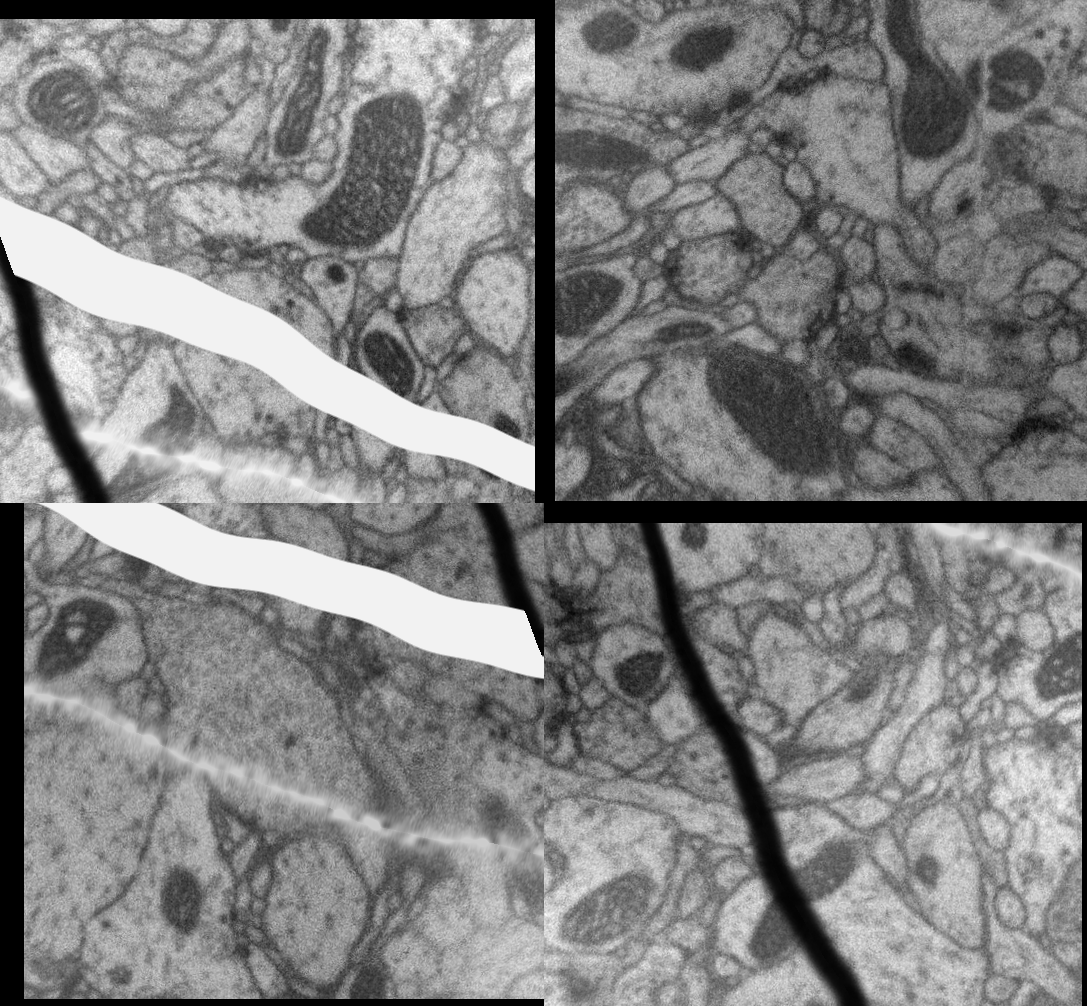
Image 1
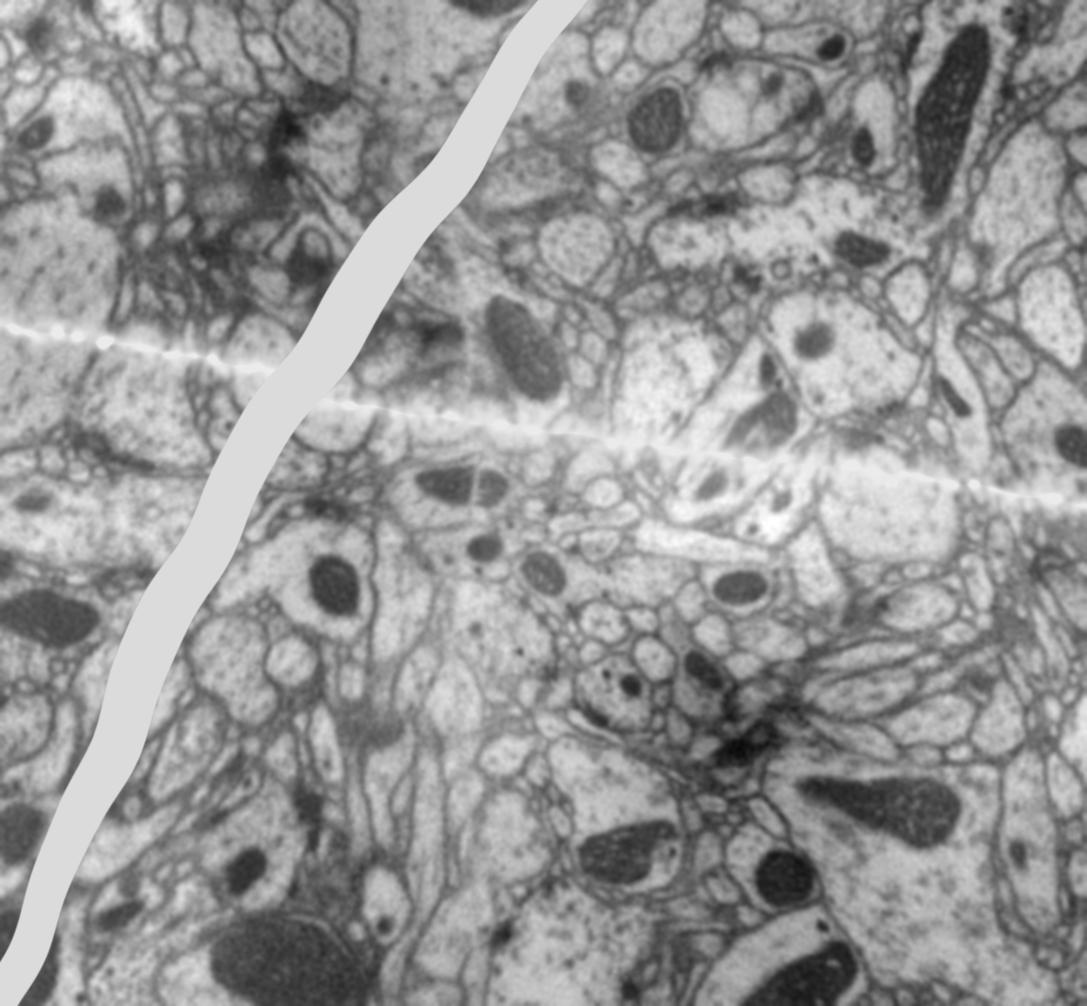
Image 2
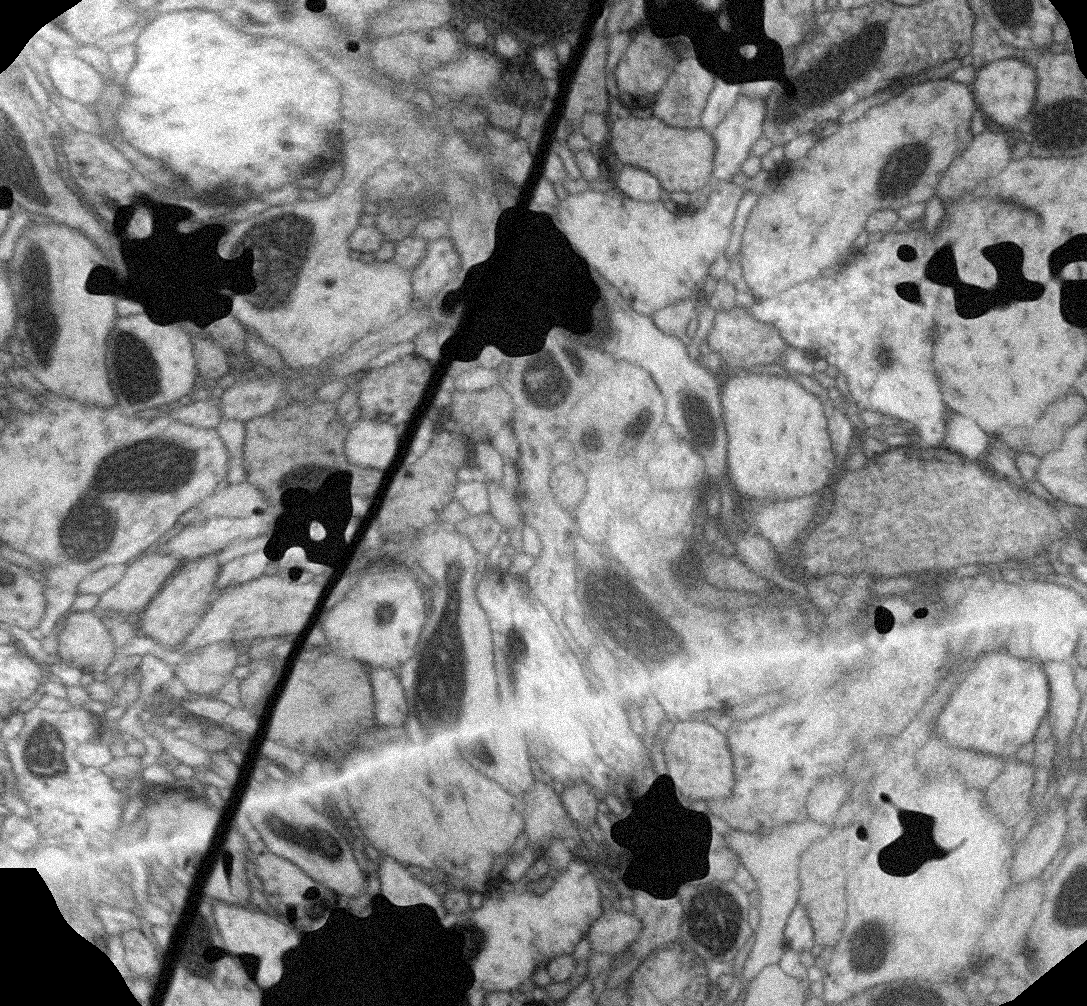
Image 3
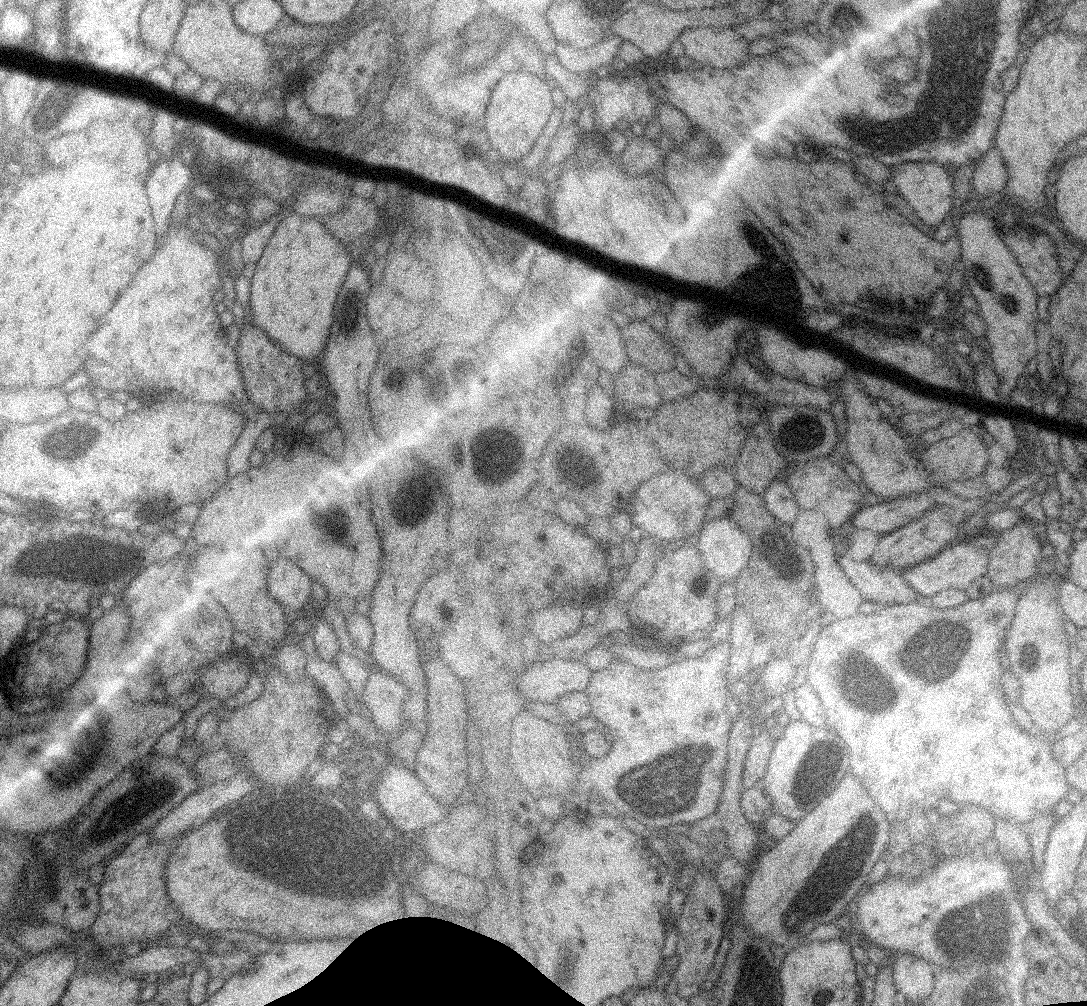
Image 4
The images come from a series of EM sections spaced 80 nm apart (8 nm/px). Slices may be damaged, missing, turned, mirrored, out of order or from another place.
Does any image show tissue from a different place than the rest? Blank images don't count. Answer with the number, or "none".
none

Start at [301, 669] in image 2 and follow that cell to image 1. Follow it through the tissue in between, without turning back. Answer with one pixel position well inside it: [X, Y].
[797, 180]

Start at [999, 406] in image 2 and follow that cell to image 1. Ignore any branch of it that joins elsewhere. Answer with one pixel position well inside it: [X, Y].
[435, 332]

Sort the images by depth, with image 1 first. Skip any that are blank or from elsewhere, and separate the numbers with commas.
1, 3, 4, 2

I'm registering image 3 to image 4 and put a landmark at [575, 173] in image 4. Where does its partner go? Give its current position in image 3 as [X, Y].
[618, 744]

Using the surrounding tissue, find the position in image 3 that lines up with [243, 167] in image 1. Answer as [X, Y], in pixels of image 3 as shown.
[557, 966]

